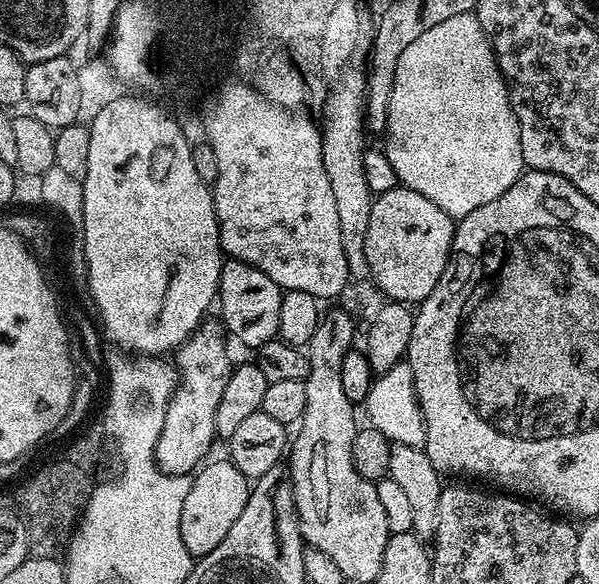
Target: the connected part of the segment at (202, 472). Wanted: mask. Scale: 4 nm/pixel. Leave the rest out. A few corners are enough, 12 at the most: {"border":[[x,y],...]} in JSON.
{"border":[[228,458],[202,463],[180,519],[195,558],[223,542],[251,487]]}

